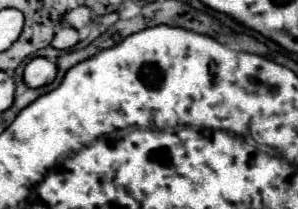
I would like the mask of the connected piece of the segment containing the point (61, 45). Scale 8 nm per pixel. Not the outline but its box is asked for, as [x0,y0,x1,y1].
[52,26,80,50]

